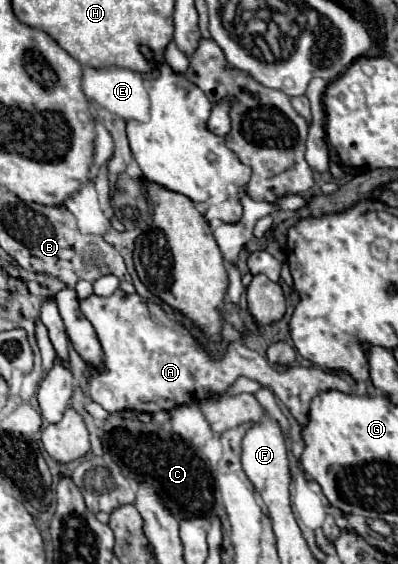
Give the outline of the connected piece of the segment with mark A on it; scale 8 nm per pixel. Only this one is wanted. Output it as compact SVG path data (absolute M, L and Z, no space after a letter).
M117 289L109 297L91 295L89 299L81 301L81 313L95 327L95 333L105 353L105 371L91 375L87 393L109 413L119 413L127 409L137 413L171 411L177 405L199 403L211 395L219 395L237 377L245 375L271 389L279 397L279 401L291 411L297 423L305 427L309 421L309 405L313 397L325 391L353 393L353 387L337 373L325 371L321 367L299 365L277 371L257 351L239 343L231 343L225 357L221 357L219 361L211 361L209 355L197 345L197 341L181 323L165 319L165 323L157 325L151 319L147 303L141 301L137 293L127 295Z

